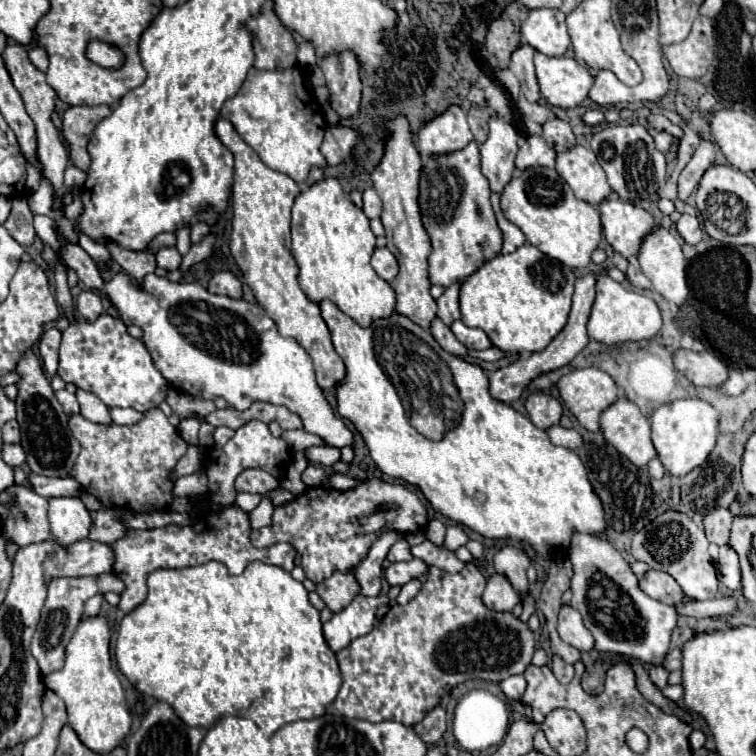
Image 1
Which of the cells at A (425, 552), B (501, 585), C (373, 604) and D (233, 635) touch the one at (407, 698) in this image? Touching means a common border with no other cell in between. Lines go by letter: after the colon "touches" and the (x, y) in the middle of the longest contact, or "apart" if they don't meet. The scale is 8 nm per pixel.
A: touches (446, 570)
B: touches (484, 603)
C: touches (368, 631)
D: touches (340, 685)

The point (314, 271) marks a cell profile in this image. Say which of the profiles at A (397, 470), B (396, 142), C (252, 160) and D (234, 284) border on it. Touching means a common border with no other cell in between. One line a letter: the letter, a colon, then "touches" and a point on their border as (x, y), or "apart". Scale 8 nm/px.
A: touches (352, 318)
B: touches (396, 297)
C: touches (294, 256)
D: apart

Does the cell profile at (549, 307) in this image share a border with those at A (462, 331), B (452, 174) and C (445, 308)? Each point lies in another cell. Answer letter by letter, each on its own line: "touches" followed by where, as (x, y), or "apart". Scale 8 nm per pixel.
A: touches (478, 328)
B: touches (481, 264)
C: touches (458, 300)

